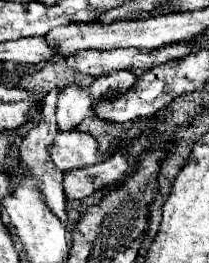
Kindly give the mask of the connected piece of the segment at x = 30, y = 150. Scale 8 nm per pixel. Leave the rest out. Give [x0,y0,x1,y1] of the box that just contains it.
[19,89,67,225]

